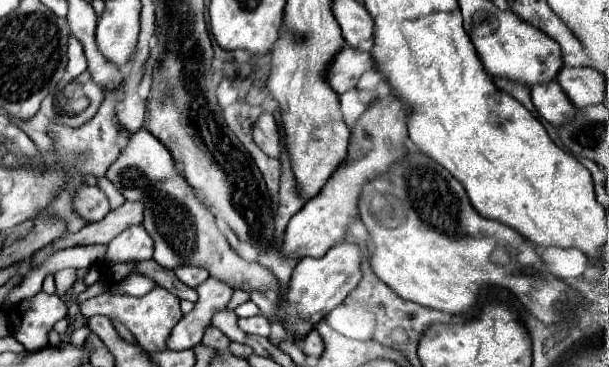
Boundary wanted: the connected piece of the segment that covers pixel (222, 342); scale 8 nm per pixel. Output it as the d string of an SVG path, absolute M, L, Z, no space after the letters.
M208 327L206 331L204 331L204 337L202 337L202 343L206 345L206 347L212 347L212 349L216 349L216 351L226 351L228 349L228 345L230 345L230 339L222 333L222 331L218 331L218 329L214 329L214 327Z

